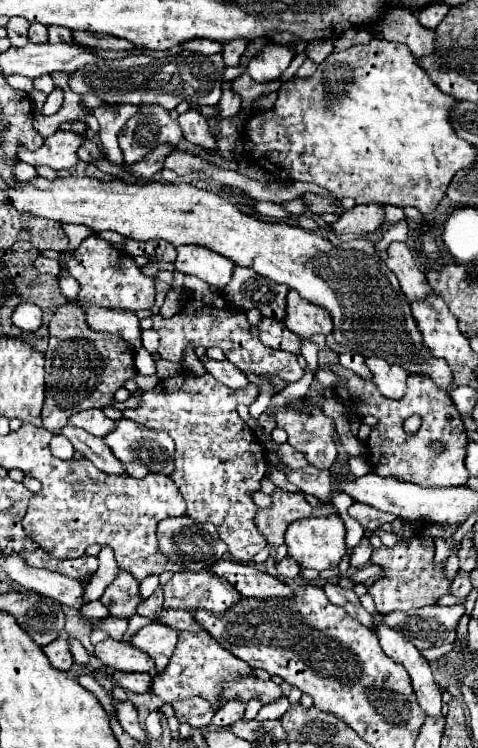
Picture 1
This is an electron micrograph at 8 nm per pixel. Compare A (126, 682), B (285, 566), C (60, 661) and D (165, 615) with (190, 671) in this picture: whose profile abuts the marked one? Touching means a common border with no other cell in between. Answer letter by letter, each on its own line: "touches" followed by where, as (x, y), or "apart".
A: touches (151, 682)
B: apart
C: apart
D: touches (192, 630)

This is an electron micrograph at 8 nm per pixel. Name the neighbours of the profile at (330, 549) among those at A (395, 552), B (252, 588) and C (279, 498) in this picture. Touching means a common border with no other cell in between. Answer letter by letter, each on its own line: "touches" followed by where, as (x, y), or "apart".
A: apart
B: apart
C: touches (293, 522)

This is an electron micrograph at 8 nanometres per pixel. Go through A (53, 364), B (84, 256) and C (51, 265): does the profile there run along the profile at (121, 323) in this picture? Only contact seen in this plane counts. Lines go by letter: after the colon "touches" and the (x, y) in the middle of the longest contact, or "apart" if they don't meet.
A: touches (106, 331)
B: touches (110, 307)
C: apart

